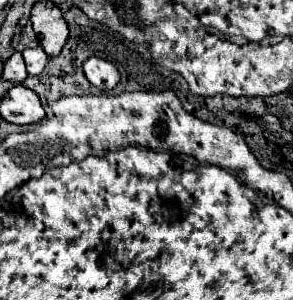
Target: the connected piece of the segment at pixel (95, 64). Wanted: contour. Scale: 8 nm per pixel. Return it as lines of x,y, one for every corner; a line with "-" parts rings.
89,57
85,63
83,63
83,71
85,71
85,77
97,87
97,89
113,89
117,83
119,83
119,71
105,59
99,59
99,57

